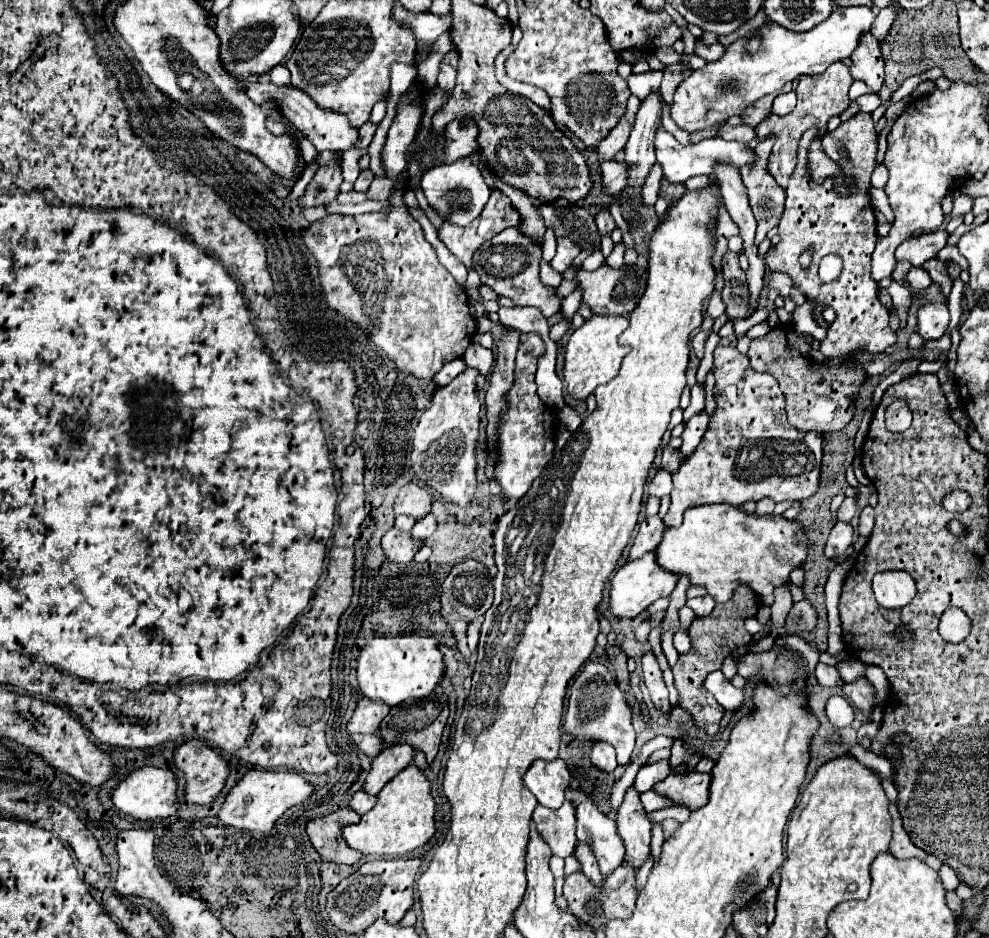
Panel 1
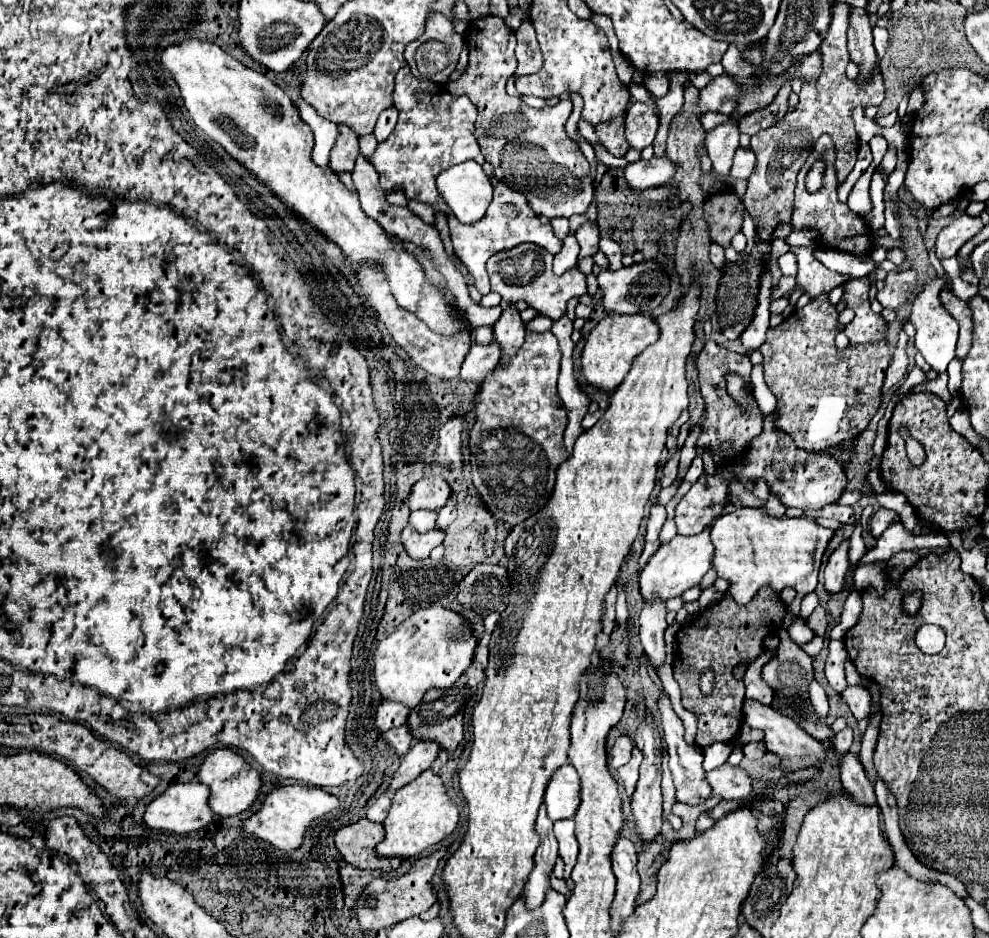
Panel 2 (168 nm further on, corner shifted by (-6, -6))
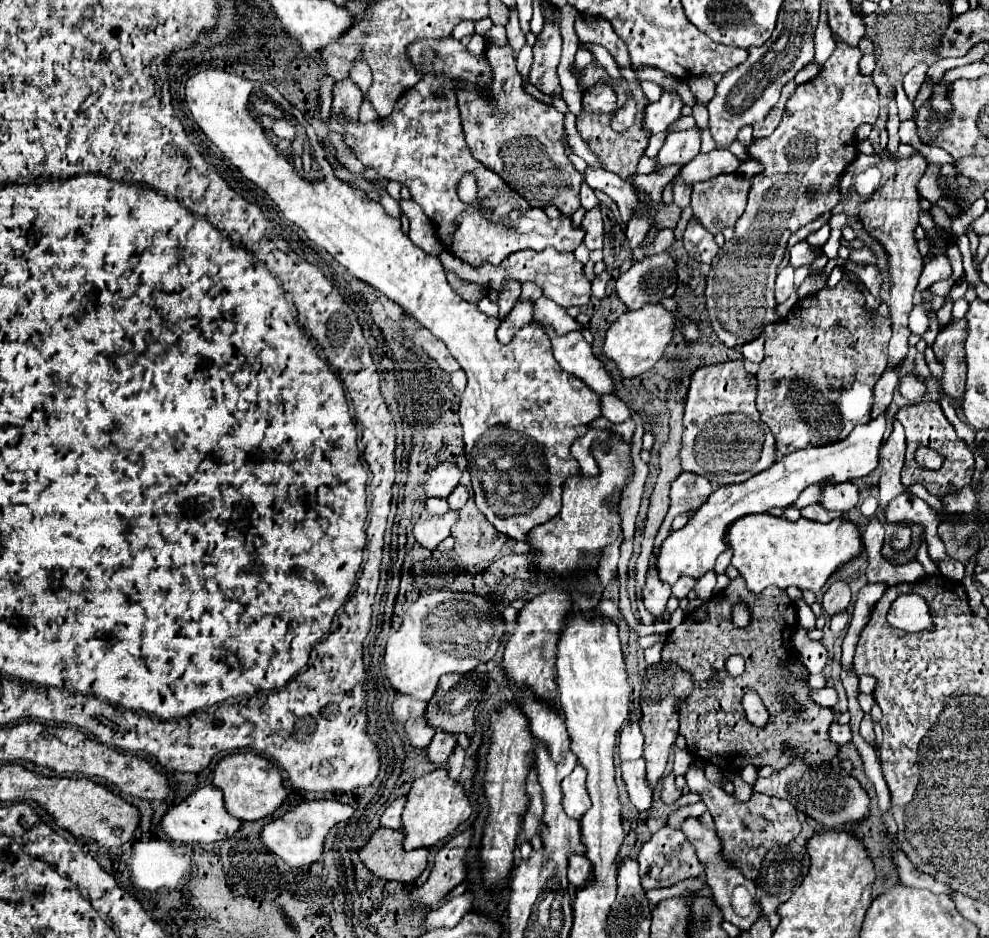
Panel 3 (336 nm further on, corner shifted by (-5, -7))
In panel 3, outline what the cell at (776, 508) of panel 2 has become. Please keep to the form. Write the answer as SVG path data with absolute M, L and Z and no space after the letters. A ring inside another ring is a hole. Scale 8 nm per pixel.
M810 485L808 489L802 491L802 495L798 497L798 501L794 503L796 509L804 509L806 505L812 505L812 503L818 503L822 497L822 489L818 485Z

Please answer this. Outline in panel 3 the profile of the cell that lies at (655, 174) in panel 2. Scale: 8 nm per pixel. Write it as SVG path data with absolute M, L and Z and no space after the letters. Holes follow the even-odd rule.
M696 127L686 129L686 131L676 131L676 133L668 133L664 147L658 153L658 169L666 167L666 165L674 165L678 163L680 167L690 163L690 159L694 159L700 153L700 131Z

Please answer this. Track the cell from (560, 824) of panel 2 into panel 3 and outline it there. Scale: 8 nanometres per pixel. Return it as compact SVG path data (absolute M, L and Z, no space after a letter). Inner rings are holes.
M570 855L570 871L568 871L568 881L576 887L582 889L594 879L594 869L584 855Z

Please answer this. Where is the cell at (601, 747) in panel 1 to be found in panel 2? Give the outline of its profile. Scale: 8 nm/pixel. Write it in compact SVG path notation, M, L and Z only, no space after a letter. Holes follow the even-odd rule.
M619 736L609 752L609 762L613 768L619 768L623 764L629 762L631 756L631 748L633 748L633 740L629 736Z

